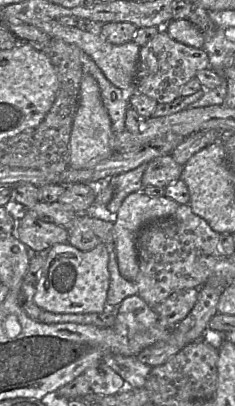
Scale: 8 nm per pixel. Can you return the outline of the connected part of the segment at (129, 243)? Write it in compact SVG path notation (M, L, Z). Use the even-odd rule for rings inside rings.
M143 191L129 194L122 202L115 215L114 223L114 247L120 274L127 280L135 282L139 273L139 261L137 254L137 238L140 230L149 222L166 218L175 213L180 204L166 196L152 197Z

